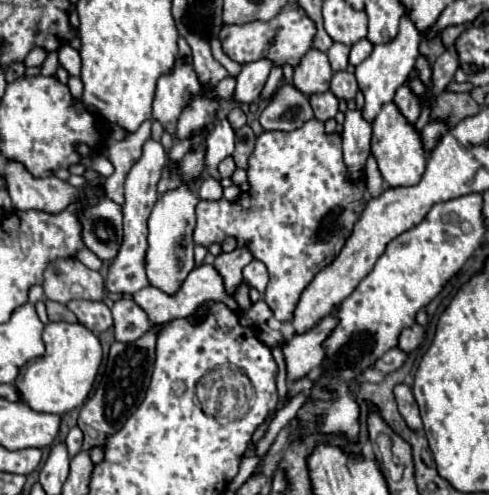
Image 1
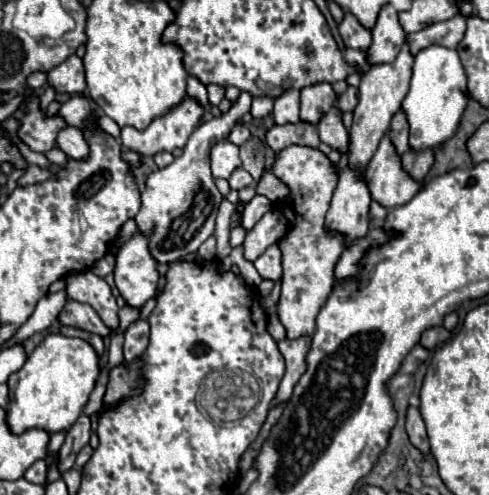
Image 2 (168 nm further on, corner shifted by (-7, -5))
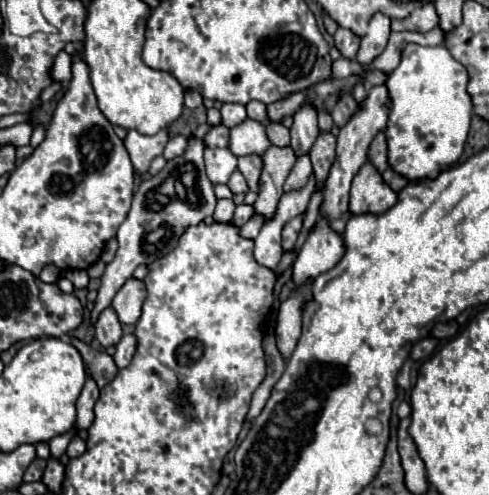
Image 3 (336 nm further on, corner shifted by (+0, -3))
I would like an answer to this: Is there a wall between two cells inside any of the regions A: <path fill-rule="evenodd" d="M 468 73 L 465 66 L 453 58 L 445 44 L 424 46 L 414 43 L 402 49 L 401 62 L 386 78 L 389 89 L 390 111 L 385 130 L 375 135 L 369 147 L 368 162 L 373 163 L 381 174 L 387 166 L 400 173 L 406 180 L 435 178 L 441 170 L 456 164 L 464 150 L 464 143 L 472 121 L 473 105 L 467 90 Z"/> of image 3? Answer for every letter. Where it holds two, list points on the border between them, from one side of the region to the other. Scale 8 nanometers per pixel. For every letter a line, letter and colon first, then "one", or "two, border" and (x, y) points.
A: two, border (385, 130), (387, 161), (389, 165)

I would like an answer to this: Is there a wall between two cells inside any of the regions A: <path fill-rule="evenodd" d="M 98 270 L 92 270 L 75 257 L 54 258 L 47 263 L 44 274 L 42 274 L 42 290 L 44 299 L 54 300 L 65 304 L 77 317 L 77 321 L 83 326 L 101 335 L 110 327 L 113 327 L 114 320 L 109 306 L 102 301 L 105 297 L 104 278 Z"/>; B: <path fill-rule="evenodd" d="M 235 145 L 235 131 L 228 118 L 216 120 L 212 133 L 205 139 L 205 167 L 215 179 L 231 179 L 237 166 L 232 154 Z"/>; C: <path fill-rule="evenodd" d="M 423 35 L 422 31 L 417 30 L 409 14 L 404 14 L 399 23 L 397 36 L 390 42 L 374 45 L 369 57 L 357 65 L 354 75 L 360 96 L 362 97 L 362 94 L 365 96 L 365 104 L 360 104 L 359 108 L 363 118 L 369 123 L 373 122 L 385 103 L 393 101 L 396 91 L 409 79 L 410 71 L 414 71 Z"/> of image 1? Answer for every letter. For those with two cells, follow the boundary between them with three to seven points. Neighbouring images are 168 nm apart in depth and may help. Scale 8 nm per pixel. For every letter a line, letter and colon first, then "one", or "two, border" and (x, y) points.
A: two, border (101, 301), (76, 298), (69, 300), (65, 304)
B: two, border (231, 156), (227, 155), (216, 166), (220, 178)
C: one

